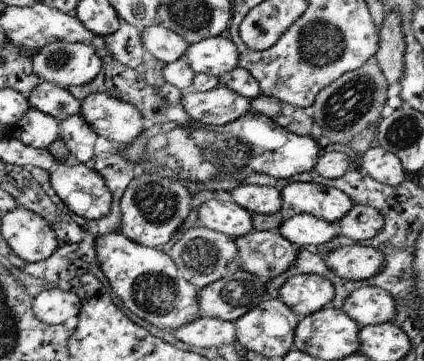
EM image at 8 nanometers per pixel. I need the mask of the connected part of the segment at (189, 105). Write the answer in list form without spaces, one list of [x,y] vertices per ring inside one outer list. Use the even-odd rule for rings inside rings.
[[[222,85],[205,92],[182,94],[181,104],[192,120],[202,121],[202,123],[206,123],[206,126],[223,126],[235,122],[236,119],[251,111],[249,99]]]

